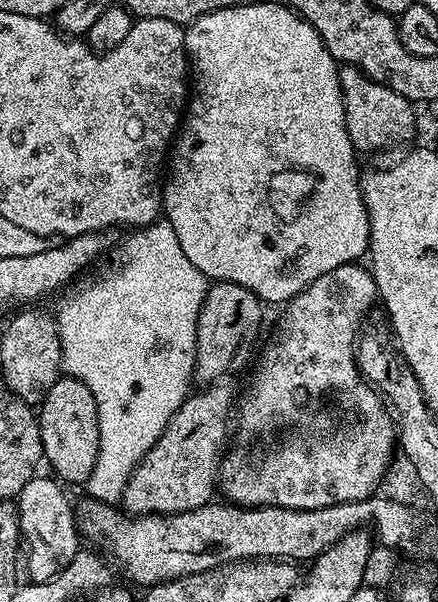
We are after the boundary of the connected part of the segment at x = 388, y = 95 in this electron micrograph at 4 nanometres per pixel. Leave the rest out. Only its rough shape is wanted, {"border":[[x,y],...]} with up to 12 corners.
{"border":[[353,64],[339,86],[358,153],[408,145],[414,105]]}

